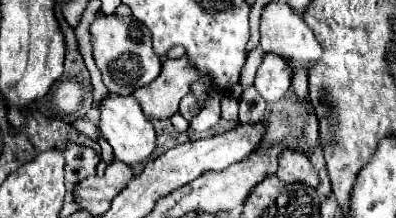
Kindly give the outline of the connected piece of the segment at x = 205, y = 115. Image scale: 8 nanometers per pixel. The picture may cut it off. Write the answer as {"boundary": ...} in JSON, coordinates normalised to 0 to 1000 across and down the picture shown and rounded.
{"boundary":[[[533,422],[508,514],[482,550],[482,596],[518,606],[538,587],[553,560],[553,541],[558,541],[558,440],[548,422]]]}

